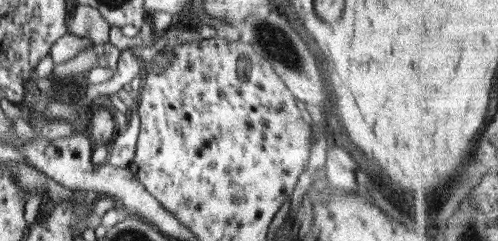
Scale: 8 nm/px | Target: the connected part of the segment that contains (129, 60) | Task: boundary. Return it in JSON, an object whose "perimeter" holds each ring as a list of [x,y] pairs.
{"perimeter":[[[121,50],[121,55],[117,63],[117,72],[108,81],[108,83],[99,84],[92,88],[89,87],[88,101],[99,98],[104,95],[109,97],[111,94],[117,94],[125,84],[130,84],[133,78],[140,73],[139,58],[133,50]]]}

